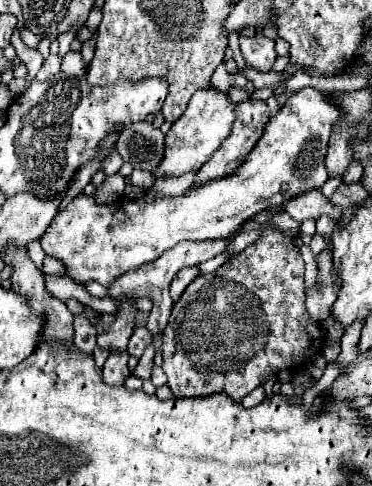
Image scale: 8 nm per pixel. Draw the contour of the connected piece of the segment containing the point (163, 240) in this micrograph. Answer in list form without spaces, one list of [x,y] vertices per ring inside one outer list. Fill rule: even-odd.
[[[303,88],[295,92],[283,106],[281,110],[269,120],[265,126],[263,138],[255,144],[255,148],[247,154],[243,164],[229,176],[225,178],[215,178],[211,182],[205,182],[193,190],[187,190],[181,196],[153,196],[153,198],[121,198],[111,204],[97,204],[93,196],[79,194],[75,196],[63,212],[59,212],[49,230],[41,236],[41,246],[43,252],[61,260],[67,276],[77,282],[77,284],[87,284],[87,282],[101,282],[103,286],[111,286],[119,276],[123,276],[129,270],[137,270],[147,262],[157,260],[165,250],[173,248],[177,242],[183,240],[217,240],[217,238],[229,238],[235,232],[243,228],[247,220],[253,216],[261,214],[263,210],[269,208],[281,208],[283,202],[321,188],[325,180],[329,178],[329,172],[325,168],[325,154],[327,154],[327,144],[331,136],[331,126],[343,116],[337,106],[331,104],[331,100],[321,94],[315,88]]]

